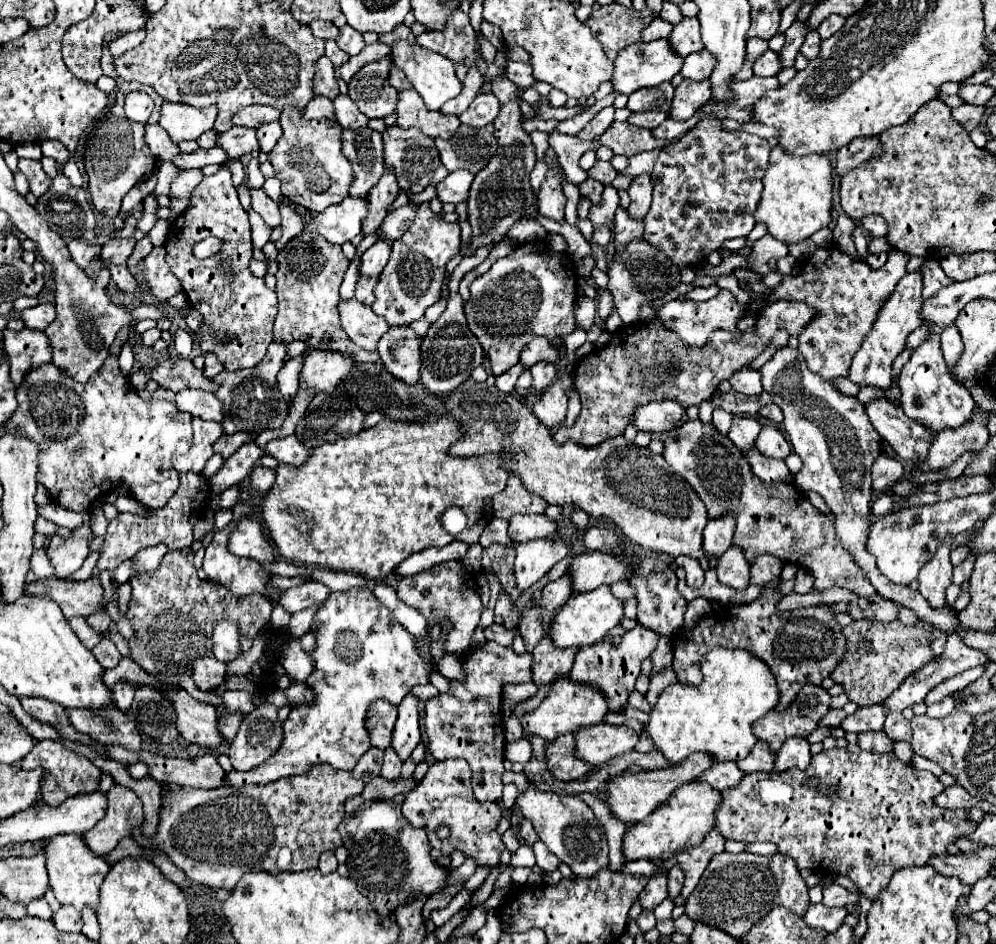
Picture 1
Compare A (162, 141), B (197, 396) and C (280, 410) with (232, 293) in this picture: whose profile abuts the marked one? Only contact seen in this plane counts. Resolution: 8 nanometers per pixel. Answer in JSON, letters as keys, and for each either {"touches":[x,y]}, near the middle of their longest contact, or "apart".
{"A":"apart","B":"apart","C":{"touches":[251,366]}}

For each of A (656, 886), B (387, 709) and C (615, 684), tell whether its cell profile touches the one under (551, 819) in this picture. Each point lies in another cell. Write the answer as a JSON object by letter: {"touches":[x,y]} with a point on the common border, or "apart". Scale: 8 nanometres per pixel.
{"A":"apart","B":"apart","C":"apart"}

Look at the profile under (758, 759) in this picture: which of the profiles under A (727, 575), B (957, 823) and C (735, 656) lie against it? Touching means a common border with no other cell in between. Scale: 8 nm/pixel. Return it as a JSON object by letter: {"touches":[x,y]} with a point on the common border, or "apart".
{"A":"apart","B":{"touches":[757,771]},"C":{"touches":[749,752]}}

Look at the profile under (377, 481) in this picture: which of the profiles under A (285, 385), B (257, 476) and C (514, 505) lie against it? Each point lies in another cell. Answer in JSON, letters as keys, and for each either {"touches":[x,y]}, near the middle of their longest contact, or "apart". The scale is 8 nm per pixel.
{"A":"apart","B":{"touches":[272,483]},"C":{"touches":[496,493]}}

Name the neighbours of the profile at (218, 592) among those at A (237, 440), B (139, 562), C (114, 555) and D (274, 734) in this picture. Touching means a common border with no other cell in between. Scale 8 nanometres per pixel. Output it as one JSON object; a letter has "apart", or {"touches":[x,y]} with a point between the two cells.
{"A":"apart","B":{"touches":[151,572]},"C":{"touches":[179,548]},"D":"apart"}

